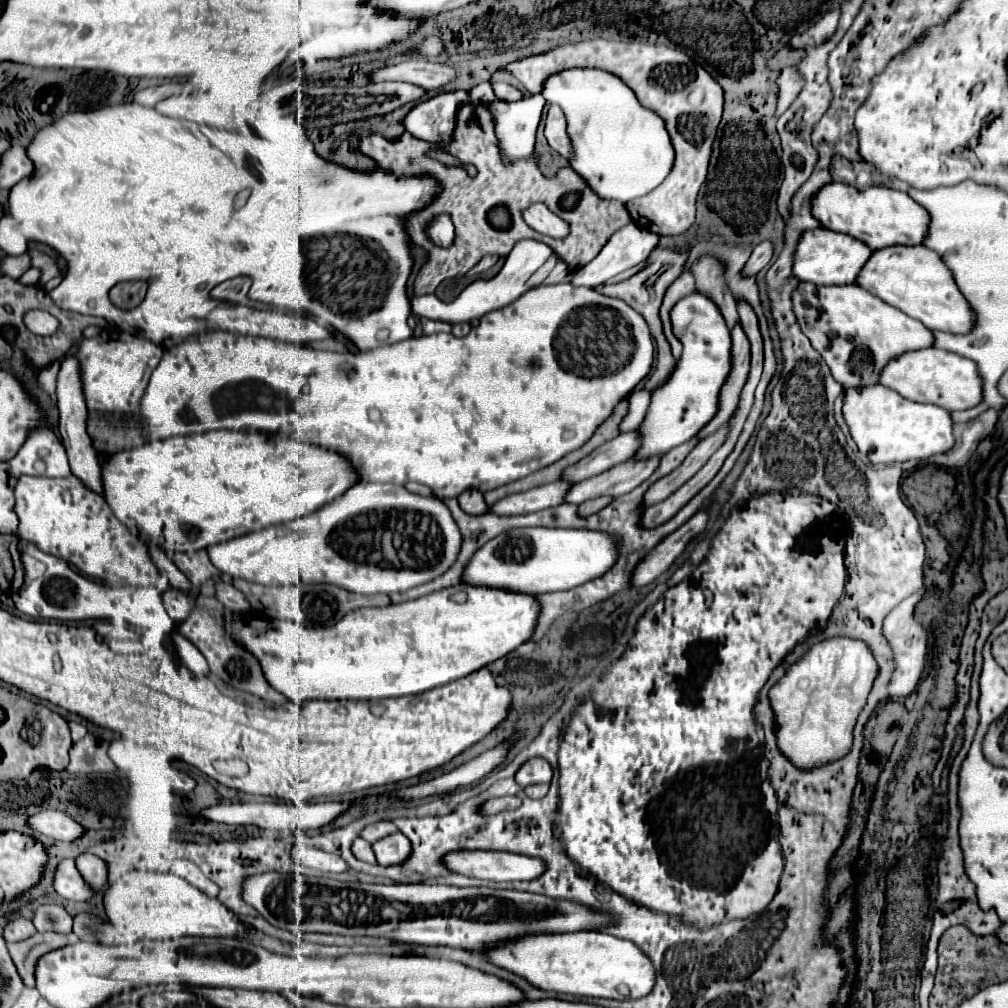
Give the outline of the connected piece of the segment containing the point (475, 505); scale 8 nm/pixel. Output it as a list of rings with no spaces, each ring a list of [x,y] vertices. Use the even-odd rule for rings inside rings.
[[[466,491],[458,497],[460,507],[468,515],[484,515],[488,513],[488,505],[484,503],[484,497],[480,491]]]

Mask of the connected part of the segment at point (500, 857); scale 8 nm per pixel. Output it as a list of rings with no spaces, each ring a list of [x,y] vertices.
[[[456,851],[448,853],[444,863],[454,873],[490,881],[532,881],[546,871],[540,857],[502,851]]]

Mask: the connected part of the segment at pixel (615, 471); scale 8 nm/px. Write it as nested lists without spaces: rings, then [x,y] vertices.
[[[662,455],[646,457],[646,459],[630,459],[596,477],[574,483],[566,495],[566,501],[580,505],[582,501],[588,501],[600,495],[610,495],[610,497],[626,495],[632,489],[636,489],[640,483],[644,483],[658,469],[660,459]]]

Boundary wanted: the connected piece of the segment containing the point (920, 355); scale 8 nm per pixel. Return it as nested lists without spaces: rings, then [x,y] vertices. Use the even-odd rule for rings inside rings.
[[[936,347],[910,351],[890,361],[882,371],[880,381],[884,387],[894,389],[896,393],[900,393],[910,401],[932,403],[950,413],[966,411],[982,403],[982,377],[978,377],[978,367],[974,365],[974,361]]]

